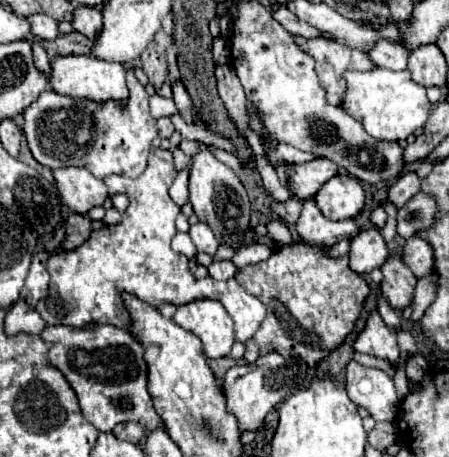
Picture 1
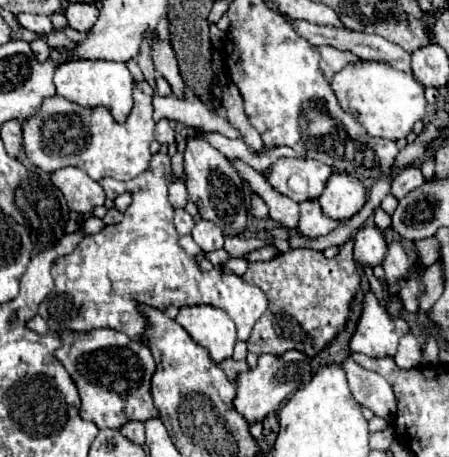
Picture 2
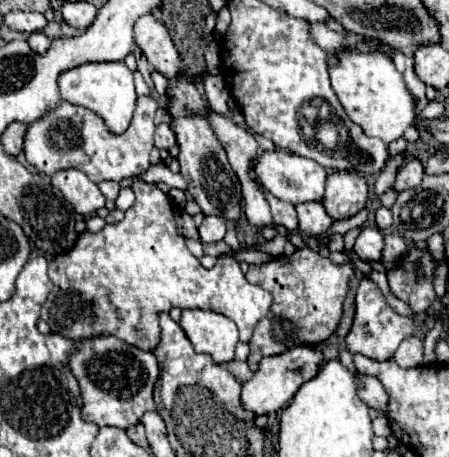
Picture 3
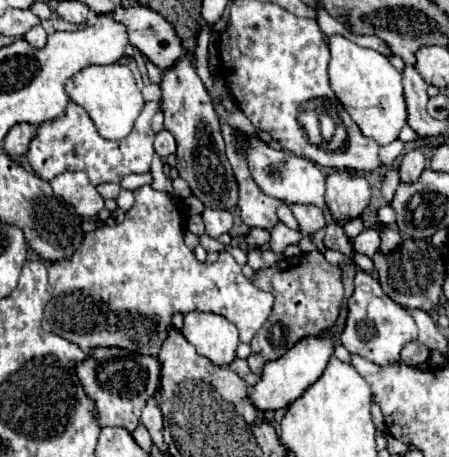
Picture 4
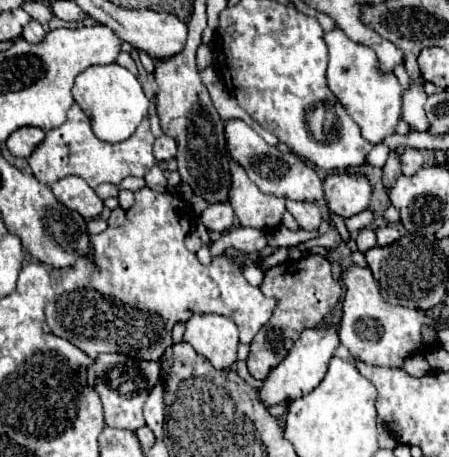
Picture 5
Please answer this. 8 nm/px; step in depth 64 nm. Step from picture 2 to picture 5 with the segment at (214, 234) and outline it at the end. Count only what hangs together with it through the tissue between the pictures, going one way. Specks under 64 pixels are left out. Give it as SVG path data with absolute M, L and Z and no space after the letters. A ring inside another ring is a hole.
M220 202L220 204L210 204L202 214L200 214L204 226L210 232L226 232L234 224L234 210L230 202Z

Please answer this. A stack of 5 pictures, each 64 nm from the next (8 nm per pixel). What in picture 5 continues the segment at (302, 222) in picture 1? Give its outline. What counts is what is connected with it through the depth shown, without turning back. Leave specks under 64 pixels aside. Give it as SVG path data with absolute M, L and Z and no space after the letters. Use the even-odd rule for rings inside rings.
M286 200L286 210L296 218L296 222L300 224L302 230L316 230L322 224L322 214L320 208L312 202L294 202L294 200Z

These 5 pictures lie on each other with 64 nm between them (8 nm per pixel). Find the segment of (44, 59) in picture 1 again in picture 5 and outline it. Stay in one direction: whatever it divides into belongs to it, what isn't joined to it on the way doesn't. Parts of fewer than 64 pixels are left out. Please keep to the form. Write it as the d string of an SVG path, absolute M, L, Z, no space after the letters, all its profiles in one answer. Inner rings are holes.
M32 20L32 22L24 28L24 32L22 32L22 38L28 40L28 42L40 42L44 36L46 36L46 32L44 32L42 24L36 22L36 20Z

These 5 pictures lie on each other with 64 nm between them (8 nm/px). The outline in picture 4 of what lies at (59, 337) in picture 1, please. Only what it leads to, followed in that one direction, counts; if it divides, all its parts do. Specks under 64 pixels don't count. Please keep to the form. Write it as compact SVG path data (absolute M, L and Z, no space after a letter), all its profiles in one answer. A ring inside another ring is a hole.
M92 348L90 356L76 364L76 374L84 392L94 400L100 426L122 426L132 432L140 424L140 414L148 398L160 384L160 364L154 356L140 356L124 348Z

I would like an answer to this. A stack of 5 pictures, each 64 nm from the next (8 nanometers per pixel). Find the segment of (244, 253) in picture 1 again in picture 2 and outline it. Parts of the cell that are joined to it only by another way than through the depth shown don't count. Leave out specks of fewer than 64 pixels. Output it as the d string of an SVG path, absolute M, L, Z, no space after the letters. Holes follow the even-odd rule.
M267 244L261 249L242 256L242 258L247 262L268 261L271 260L276 253L276 248L271 244Z

